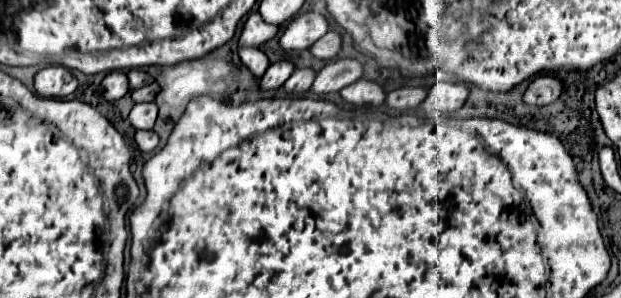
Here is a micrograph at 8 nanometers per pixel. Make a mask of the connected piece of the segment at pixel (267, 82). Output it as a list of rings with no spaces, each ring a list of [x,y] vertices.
[[[279,60],[279,62],[271,64],[271,68],[267,68],[267,72],[263,74],[263,78],[261,78],[259,84],[261,84],[263,90],[279,88],[279,86],[283,86],[285,80],[293,74],[293,70],[295,70],[293,62],[289,62],[289,60]]]

